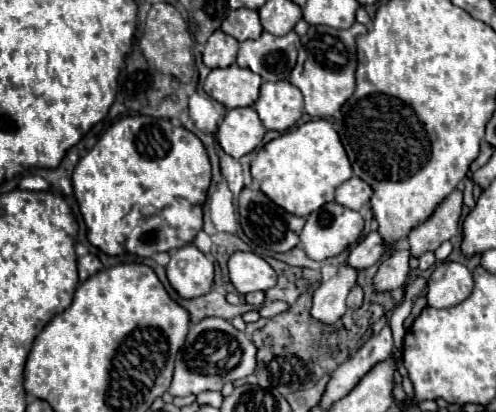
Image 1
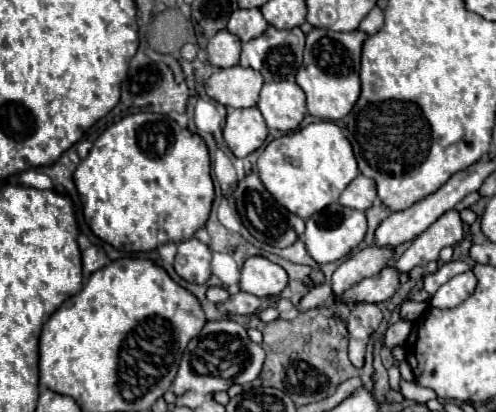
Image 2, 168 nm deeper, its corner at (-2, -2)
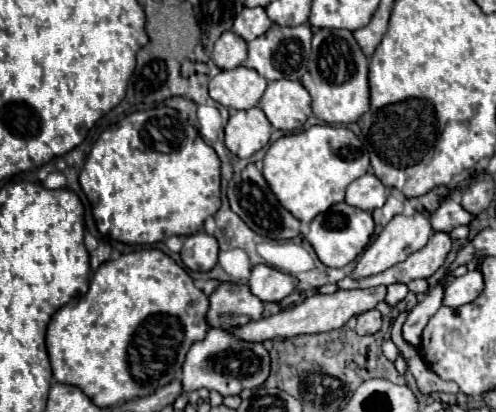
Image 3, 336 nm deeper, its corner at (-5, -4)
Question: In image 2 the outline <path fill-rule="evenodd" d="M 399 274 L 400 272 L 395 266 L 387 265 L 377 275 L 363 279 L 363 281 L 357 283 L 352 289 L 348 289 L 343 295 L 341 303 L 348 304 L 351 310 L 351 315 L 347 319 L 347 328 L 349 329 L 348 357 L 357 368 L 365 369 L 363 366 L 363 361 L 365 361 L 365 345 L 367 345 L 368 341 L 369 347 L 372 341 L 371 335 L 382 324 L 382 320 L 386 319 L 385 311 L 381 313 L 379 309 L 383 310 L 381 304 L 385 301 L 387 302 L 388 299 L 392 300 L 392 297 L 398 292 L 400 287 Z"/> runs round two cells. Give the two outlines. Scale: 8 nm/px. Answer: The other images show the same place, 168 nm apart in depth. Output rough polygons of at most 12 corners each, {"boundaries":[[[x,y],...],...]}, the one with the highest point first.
{"boundaries":[[[387,265],[348,289],[344,304],[381,305],[399,290],[400,272]],[[350,304],[348,357],[365,369],[365,345],[386,313],[381,305]]]}

